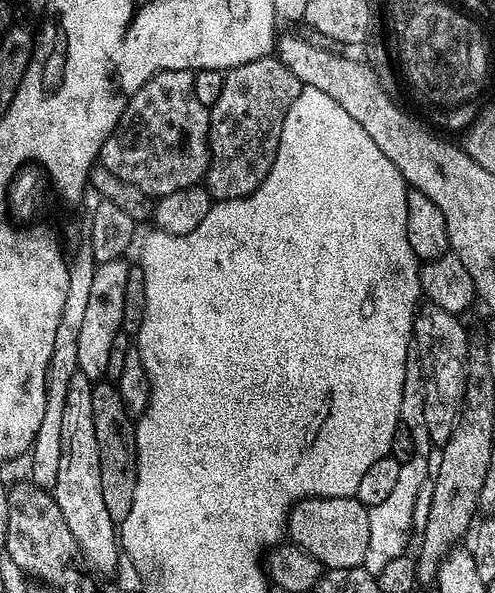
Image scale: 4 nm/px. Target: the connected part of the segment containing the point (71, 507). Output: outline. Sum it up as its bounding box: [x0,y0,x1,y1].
[54,370,122,576]

